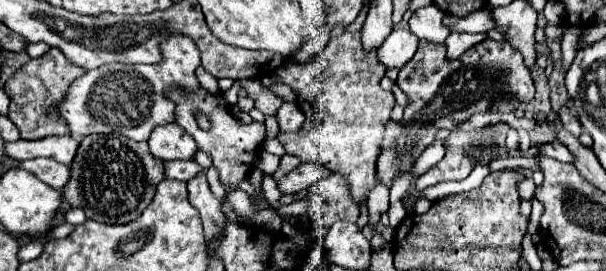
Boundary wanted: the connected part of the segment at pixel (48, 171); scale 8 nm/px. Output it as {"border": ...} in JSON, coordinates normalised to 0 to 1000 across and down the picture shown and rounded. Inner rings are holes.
{"border":[[[54,583],[54,590],[38,590],[28,605],[28,620],[38,620],[51,642],[58,642],[68,672],[81,679],[91,701],[101,701],[114,649],[117,649],[117,620],[107,605],[91,598],[87,583]]]}

